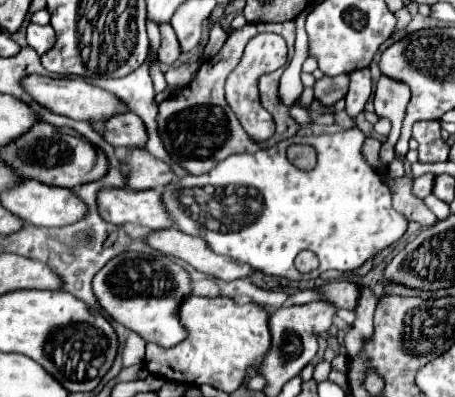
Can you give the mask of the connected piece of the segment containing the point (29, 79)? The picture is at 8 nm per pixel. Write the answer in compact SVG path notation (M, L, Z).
M33 74L33 76L25 76L21 80L21 88L43 108L55 112L55 114L61 114L61 116L67 116L67 118L73 118L73 120L107 120L115 114L119 114L119 106L123 108L123 104L113 98L113 94L85 82L83 78L75 76L75 78L49 78L49 76L39 76L39 74Z

